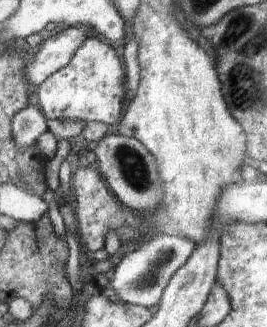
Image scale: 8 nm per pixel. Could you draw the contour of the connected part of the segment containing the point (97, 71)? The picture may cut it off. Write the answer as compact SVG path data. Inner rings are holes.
M88 38L74 53L71 62L54 74L51 74L36 92L39 109L45 117L56 120L84 120L104 122L110 128L121 118L126 102L126 70L120 51L111 42Z

